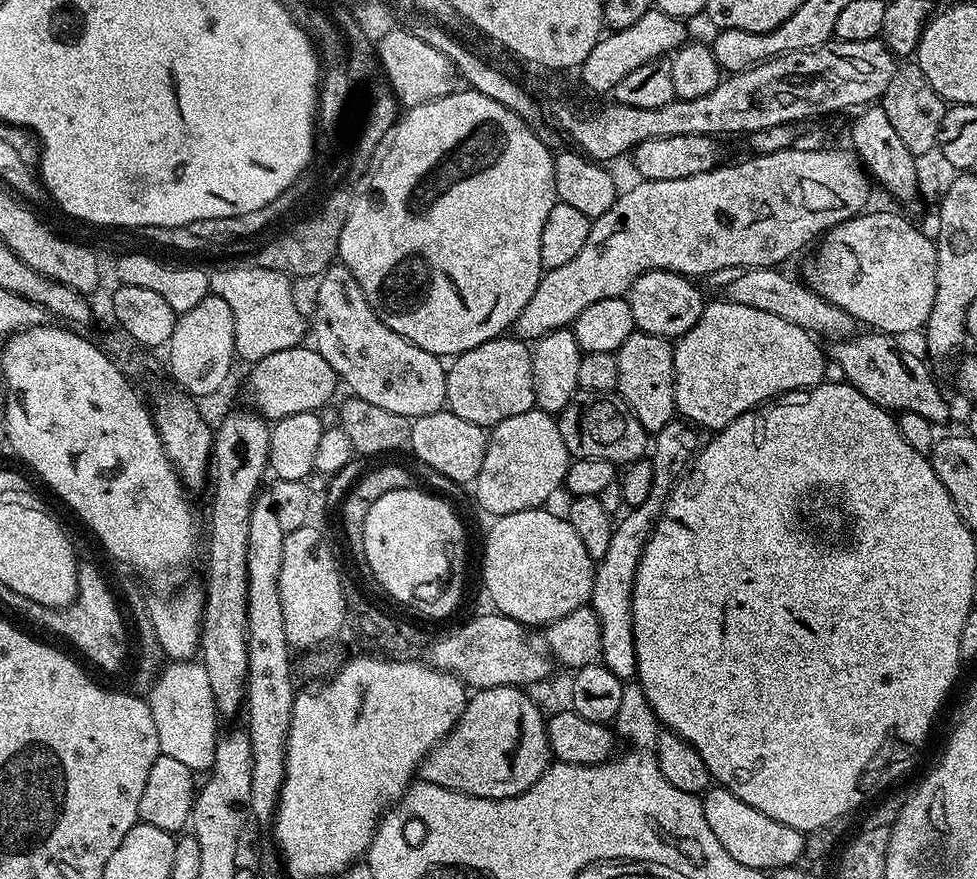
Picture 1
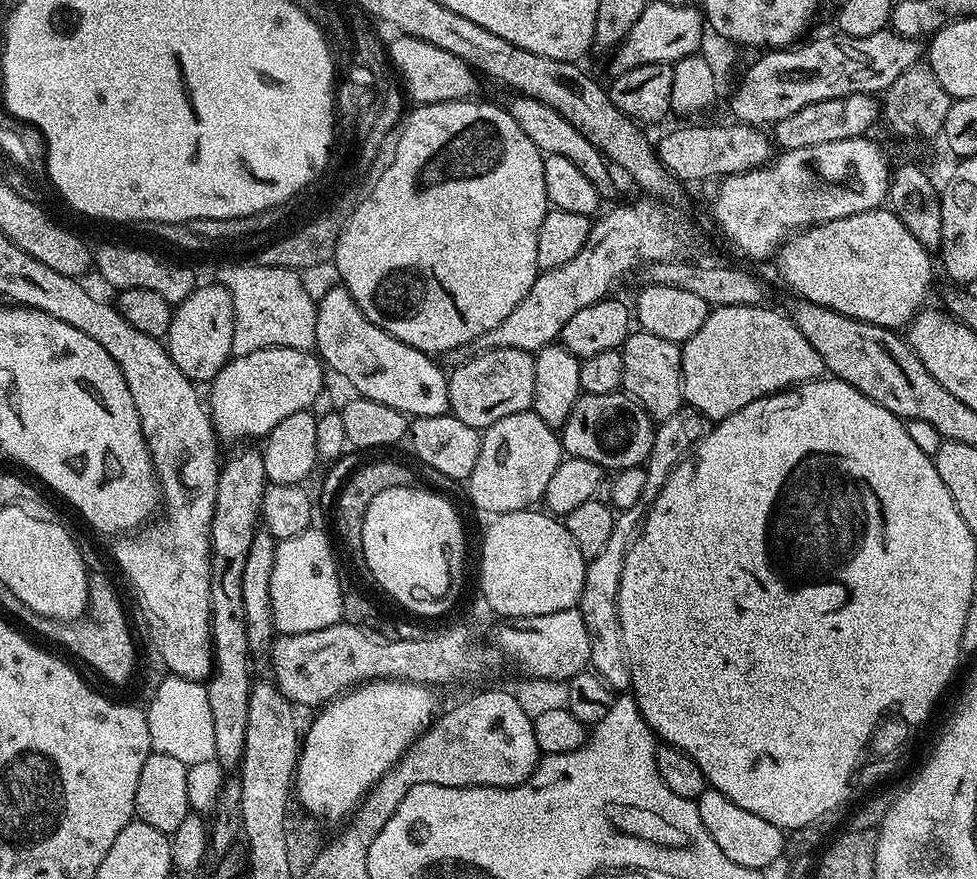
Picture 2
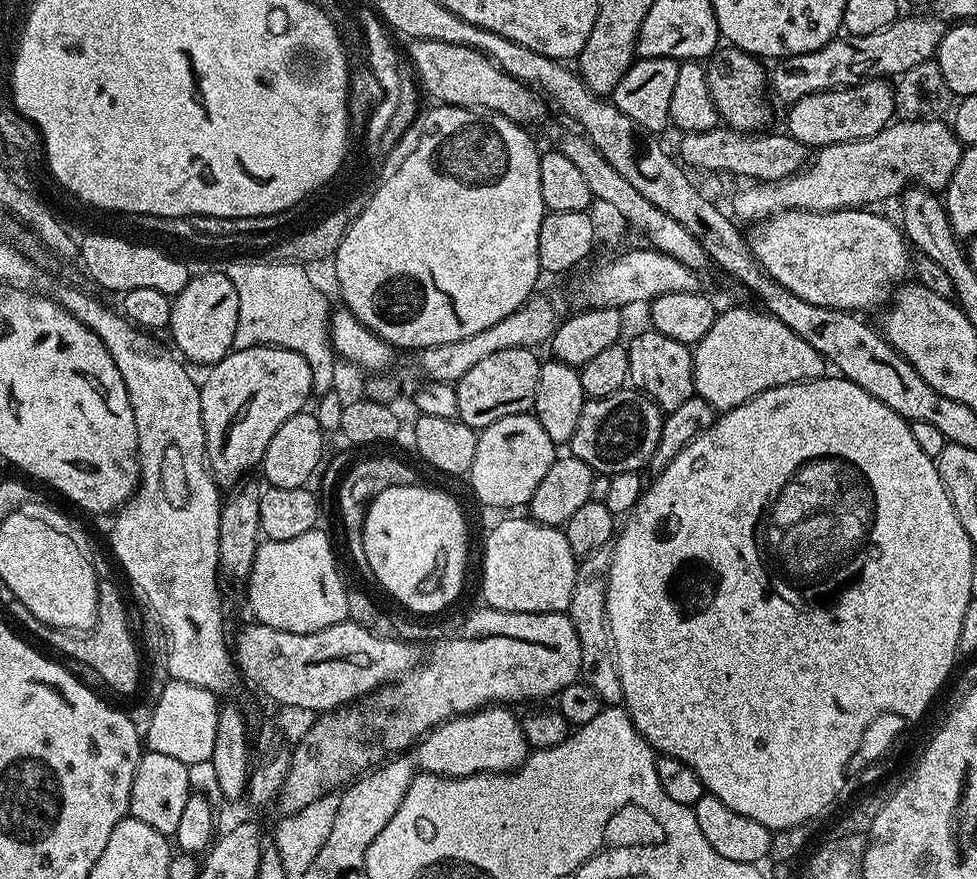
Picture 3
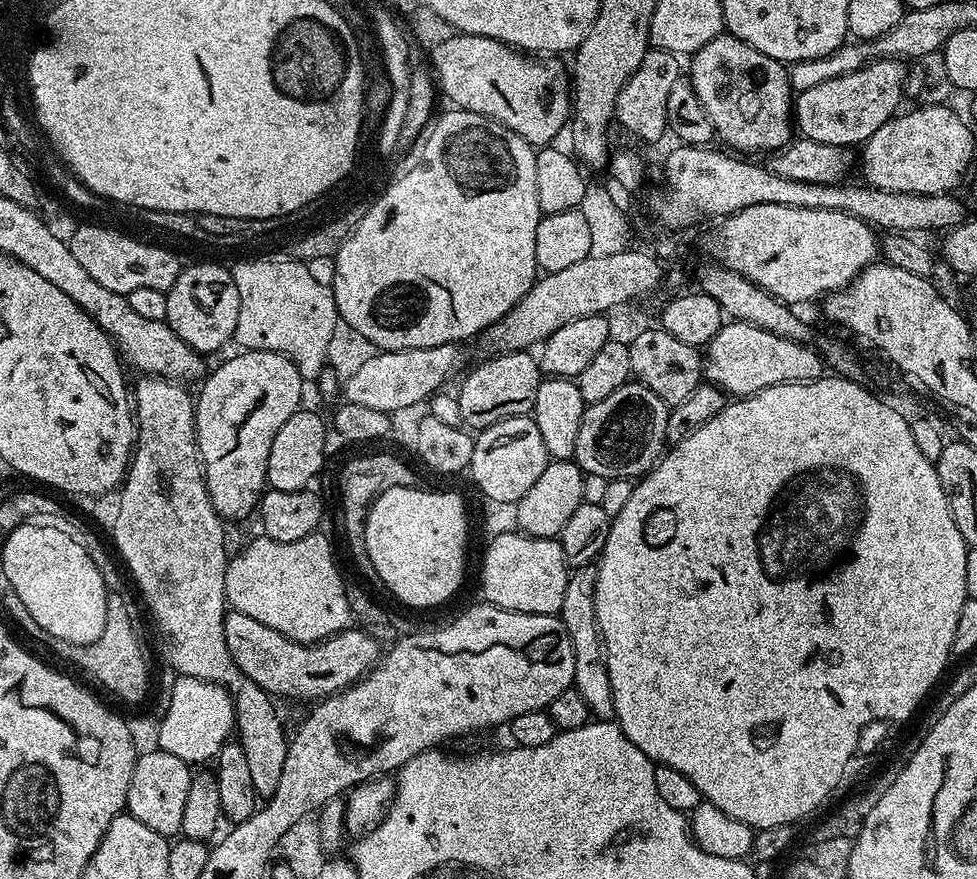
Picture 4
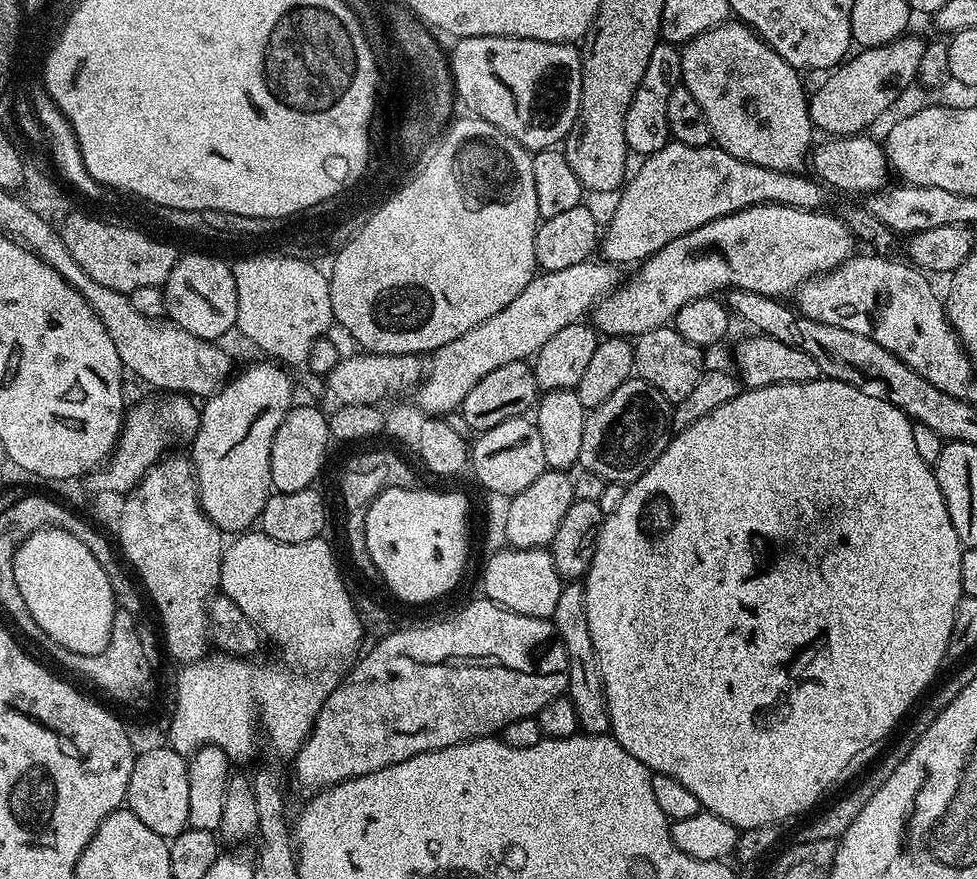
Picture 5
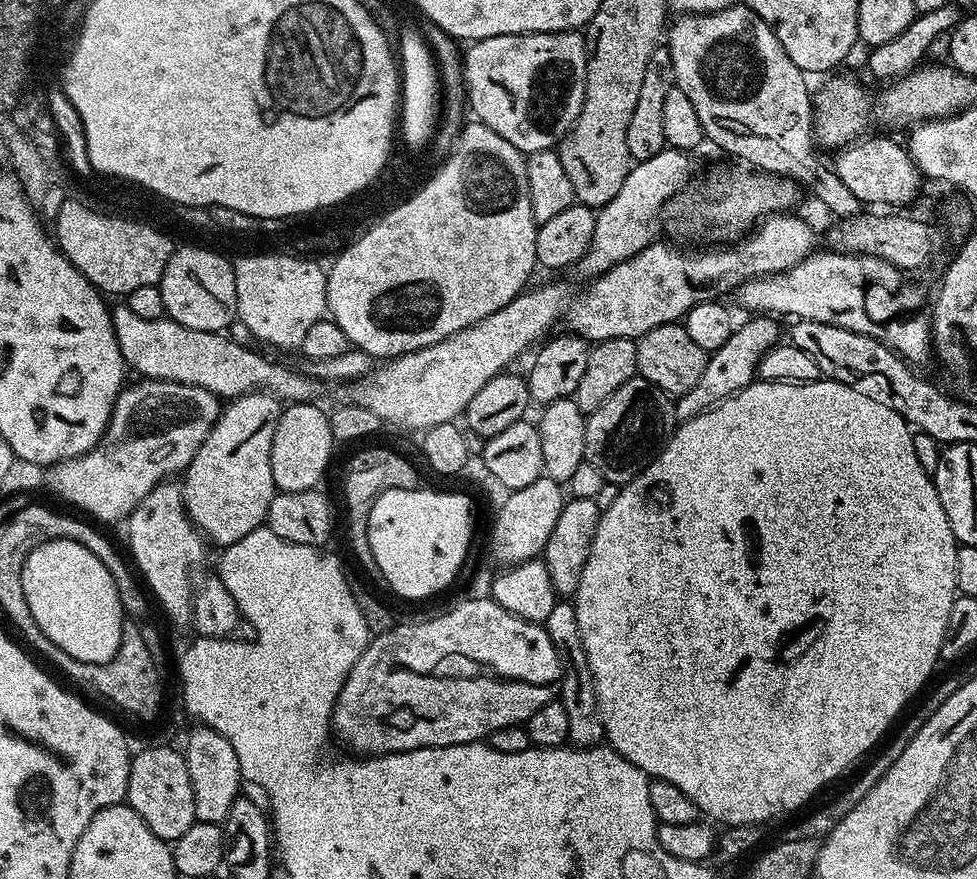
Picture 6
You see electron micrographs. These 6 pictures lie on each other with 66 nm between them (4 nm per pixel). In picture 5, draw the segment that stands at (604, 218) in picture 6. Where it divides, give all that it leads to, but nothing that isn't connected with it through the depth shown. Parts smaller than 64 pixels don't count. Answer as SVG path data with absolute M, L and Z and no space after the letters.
M669 142L654 155L643 157L641 164L615 197L616 209L602 236L602 256L609 264L639 265L660 252L666 242L674 242L674 238L682 238L682 234L690 234L690 230L698 230L706 222L732 216L743 208L781 204L820 210L830 195L829 189L811 175L754 166L715 146L699 148Z

